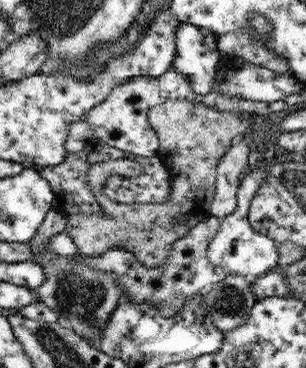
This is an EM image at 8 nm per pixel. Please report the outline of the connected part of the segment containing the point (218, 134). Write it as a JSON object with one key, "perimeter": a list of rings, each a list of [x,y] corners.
{"perimeter":[[[168,99],[162,105],[150,107],[147,120],[160,140],[157,156],[166,164],[173,180],[170,199],[164,203],[127,205],[114,202],[104,195],[102,191],[108,177],[139,177],[143,167],[138,161],[110,159],[88,169],[83,176],[99,202],[103,216],[78,211],[66,215],[67,226],[64,231],[76,243],[79,255],[99,256],[112,248],[120,248],[132,252],[136,260],[146,267],[156,267],[166,262],[174,242],[211,216],[210,204],[216,193],[218,162],[244,132],[252,129],[255,118],[248,113],[238,115],[210,109],[202,103],[196,105],[186,99]]]}

